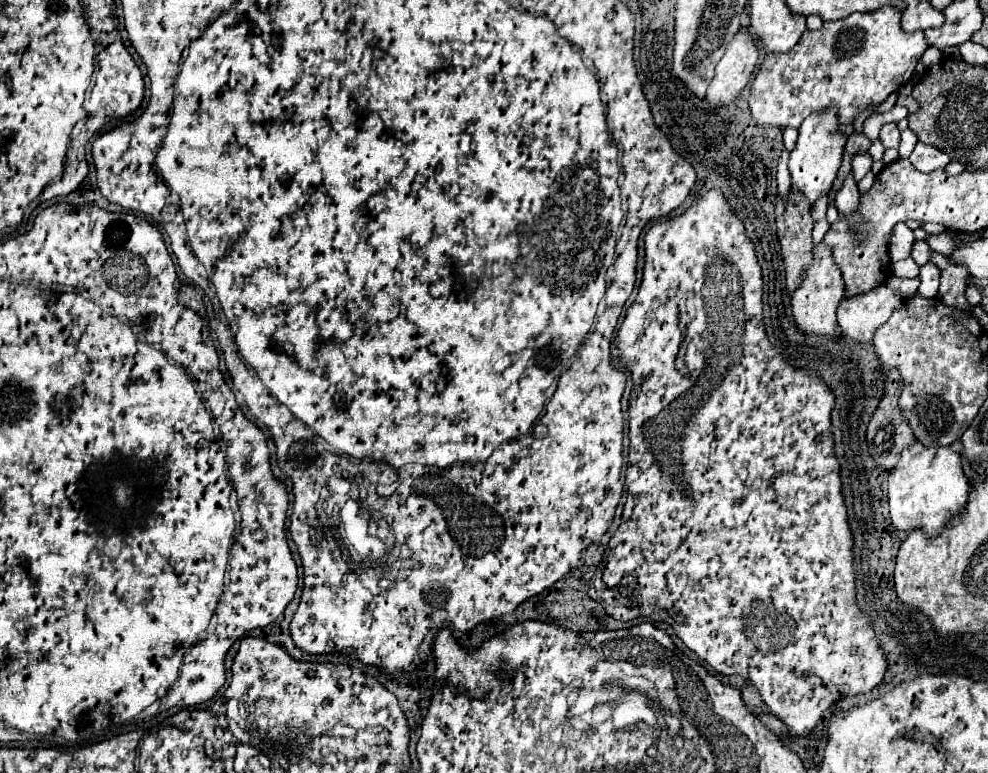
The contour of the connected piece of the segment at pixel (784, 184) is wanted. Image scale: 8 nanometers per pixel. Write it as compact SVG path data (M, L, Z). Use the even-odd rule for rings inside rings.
M783 149L781 157L779 157L779 171L777 171L777 181L779 181L779 195L787 195L789 187L791 187L791 175L789 175L789 151Z

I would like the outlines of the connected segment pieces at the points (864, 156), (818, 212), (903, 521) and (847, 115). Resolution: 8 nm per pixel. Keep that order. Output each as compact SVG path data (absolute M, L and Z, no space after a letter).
M857 153L853 155L851 159L851 165L853 165L853 175L855 175L855 181L860 181L869 169L873 165L873 157L869 153Z
M828 193L822 195L812 206L811 216L814 222L824 219L826 217L826 212L829 204Z
M915 441L905 447L895 469L889 471L889 507L891 521L899 531L901 539L913 529L923 529L927 537L935 537L945 529L945 523L953 519L965 505L969 493L969 479L963 473L961 455L951 447L923 445Z
M883 5L873 13L853 13L839 21L825 21L823 27L817 31L807 29L801 35L799 43L787 53L765 55L751 83L749 109L753 113L753 119L761 125L799 127L807 115L811 115L813 111L821 111L825 107L835 107L839 113L839 121L843 125L853 123L869 105L885 101L901 85L911 81L915 65L927 51L927 47L929 43L923 31L907 33L901 29L901 9L891 5Z

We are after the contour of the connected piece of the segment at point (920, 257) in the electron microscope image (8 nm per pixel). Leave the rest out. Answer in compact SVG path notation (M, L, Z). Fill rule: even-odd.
M917 240L913 244L911 257L919 266L923 266L929 262L931 253L931 248L924 241Z

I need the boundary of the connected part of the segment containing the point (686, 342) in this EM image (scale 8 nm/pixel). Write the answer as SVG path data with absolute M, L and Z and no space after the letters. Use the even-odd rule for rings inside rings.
M709 189L707 193L703 193L685 213L667 219L667 221L657 221L645 235L645 271L643 271L643 281L639 287L639 293L635 297L635 301L631 303L631 307L627 309L627 315L623 319L623 325L617 333L617 347L619 347L619 357L621 357L621 365L625 369L631 371L633 377L633 391L631 391L631 401L629 401L629 419L631 419L631 449L629 449L629 467L627 467L627 501L625 501L625 509L623 509L623 519L621 519L621 527L613 533L607 551L605 551L605 569L603 569L603 577L599 581L599 585L591 585L591 599L595 599L605 613L609 613L609 617L619 619L619 621L631 621L631 619L651 619L655 623L669 623L675 631L675 635L685 643L687 649L691 649L699 659L707 661L717 673L721 675L741 675L745 679L749 679L761 693L767 709L777 715L787 727L789 733L793 735L809 735L817 721L821 719L823 711L829 709L833 703L837 703L839 699L847 697L847 695L857 695L857 693L867 693L871 691L875 685L879 685L883 681L883 675L889 667L887 663L887 655L875 635L873 629L873 619L863 613L863 609L857 603L857 591L855 591L855 569L853 569L853 533L849 527L849 519L847 519L847 507L845 507L845 499L843 499L843 491L841 491L841 465L835 457L833 451L833 435L831 435L831 411L835 407L835 395L833 391L827 387L827 383L823 379L819 379L813 371L807 369L799 369L789 365L781 351L775 349L771 345L771 341L767 339L765 333L765 323L763 323L763 279L761 279L761 267L755 255L755 247L751 243L751 239L745 235L745 227L743 221L733 213L733 207L727 203L725 195L721 193L721 189Z

